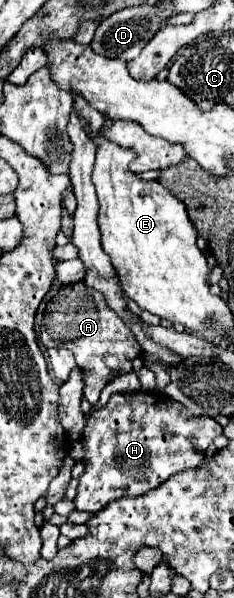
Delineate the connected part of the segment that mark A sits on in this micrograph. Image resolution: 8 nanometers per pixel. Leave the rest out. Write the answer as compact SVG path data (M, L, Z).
M83 282L61 286L47 302L39 328L39 340L47 350L67 348L75 354L77 368L83 372L83 394L93 406L99 402L101 390L113 380L113 374L121 376L131 372L131 362L143 352L129 326L115 312L111 312L111 308L107 308L103 294Z

